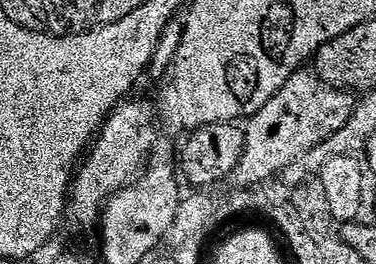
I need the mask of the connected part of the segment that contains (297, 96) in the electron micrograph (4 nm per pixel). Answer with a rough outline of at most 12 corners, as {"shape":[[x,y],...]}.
{"shape":[[300,68],[245,122],[239,188],[344,128],[352,95]]}

